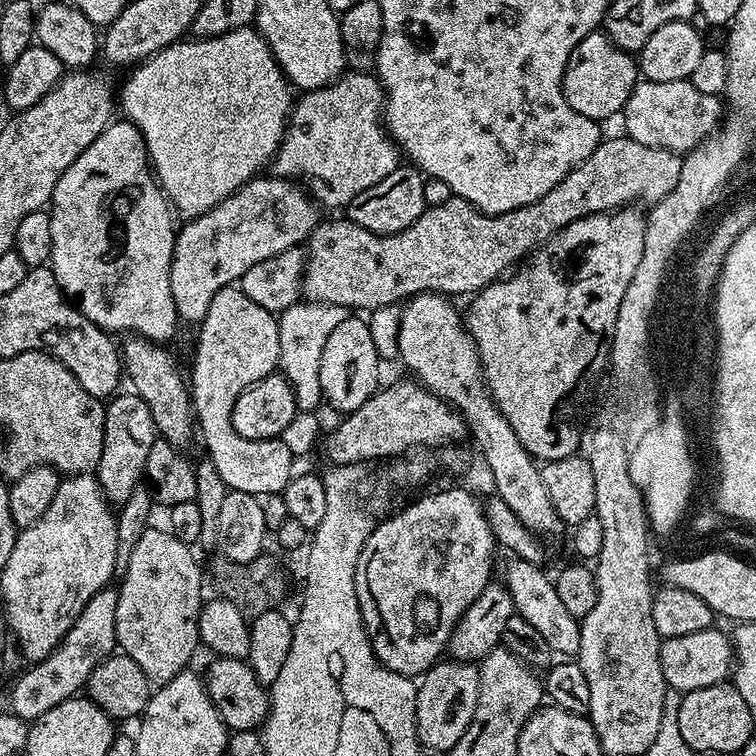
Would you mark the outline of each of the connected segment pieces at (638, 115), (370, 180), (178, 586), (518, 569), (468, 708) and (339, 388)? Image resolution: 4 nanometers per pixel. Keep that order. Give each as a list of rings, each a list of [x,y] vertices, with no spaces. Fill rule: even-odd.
[[[640,78],[637,79],[622,113],[623,131],[634,142],[642,142],[642,146],[654,146],[677,154],[687,154],[721,127],[720,104],[722,108],[720,96],[702,94],[702,90],[694,90],[691,79],[654,82]]]
[[[364,70],[345,71],[340,79],[333,80],[324,88],[303,93],[293,103],[288,127],[284,129],[284,140],[270,165],[271,171],[285,180],[299,182],[317,205],[325,209],[347,209],[348,203],[358,198],[362,190],[370,190],[374,182],[382,182],[386,174],[401,167],[402,153],[396,141],[388,135],[382,119],[385,99],[386,93],[379,80]]]
[[[149,526],[138,539],[130,557],[130,564],[123,568],[124,581],[118,584],[118,610],[116,611],[116,643],[119,651],[129,656],[142,668],[153,685],[165,684],[170,678],[185,671],[200,643],[200,610],[204,580],[200,577],[200,564],[193,549],[184,544],[173,532],[163,527]]]
[[[509,559],[504,568],[502,583],[512,595],[512,607],[515,615],[526,618],[542,638],[546,638],[546,646],[557,657],[572,658],[580,650],[580,621],[573,618],[570,610],[558,599],[558,590],[551,575],[547,576],[541,565],[531,564],[525,560]]]
[[[441,659],[432,665],[416,686],[416,733],[420,743],[429,753],[447,754],[466,734],[470,718],[474,718],[474,706],[478,706],[478,678],[480,669],[466,660]]]
[[[348,314],[344,321],[339,322],[338,326],[334,327],[329,338],[326,339],[326,346],[322,349],[322,360],[319,363],[318,373],[323,403],[325,405],[329,404],[334,411],[340,412],[339,414],[347,414],[358,410],[358,406],[366,403],[382,384],[382,381],[380,381],[382,358],[374,346],[374,338],[370,334],[370,326],[367,319],[361,318],[359,320],[356,316],[359,315]]]

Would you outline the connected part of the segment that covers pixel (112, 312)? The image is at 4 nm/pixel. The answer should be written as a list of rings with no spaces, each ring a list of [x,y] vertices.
[[[127,118],[118,120],[109,123],[108,127],[102,130],[102,134],[98,134],[98,138],[94,138],[94,142],[90,142],[90,146],[86,146],[86,150],[82,150],[82,154],[78,154],[78,158],[66,170],[66,174],[62,174],[62,178],[58,178],[58,186],[54,186],[54,194],[48,212],[50,238],[52,239],[50,267],[58,286],[64,291],[64,295],[76,305],[76,309],[86,319],[97,324],[105,332],[109,334],[124,332],[123,334],[145,336],[147,340],[168,342],[168,339],[176,332],[176,324],[178,325],[178,300],[170,290],[170,270],[172,269],[172,255],[176,245],[178,224],[172,221],[174,212],[170,207],[170,201],[165,196],[163,188],[160,187],[150,167],[148,151],[144,145],[142,134],[133,126],[131,120]]]

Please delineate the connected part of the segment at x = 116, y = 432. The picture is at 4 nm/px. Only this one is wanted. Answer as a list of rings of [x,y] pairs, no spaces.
[[[117,394],[107,401],[104,410],[104,437],[102,438],[102,458],[98,458],[98,466],[94,470],[96,481],[109,505],[121,506],[134,493],[136,487],[145,479],[146,458],[150,458],[150,446],[158,438],[154,414],[150,414],[150,406],[142,402],[135,394]]]

